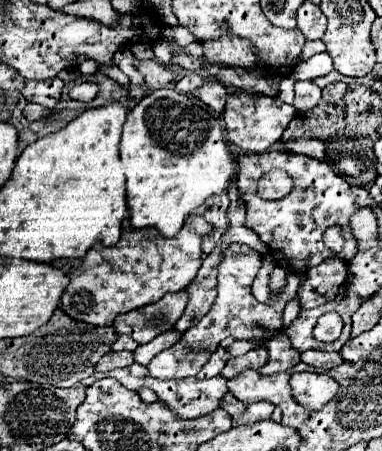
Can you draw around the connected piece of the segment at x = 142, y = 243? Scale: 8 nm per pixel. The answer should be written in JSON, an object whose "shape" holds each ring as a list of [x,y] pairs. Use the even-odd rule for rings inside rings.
{"shape":[[[188,215],[174,239],[162,237],[156,229],[130,229],[112,247],[104,247],[102,243],[92,245],[84,259],[62,263],[62,269],[70,277],[62,295],[62,311],[76,321],[100,327],[112,325],[122,313],[156,303],[166,293],[182,291],[192,283],[202,265],[200,245],[208,231],[212,231],[212,225],[204,217]]]}

